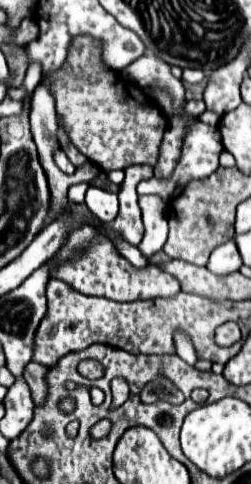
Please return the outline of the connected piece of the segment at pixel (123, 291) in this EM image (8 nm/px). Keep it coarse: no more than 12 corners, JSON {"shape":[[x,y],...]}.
{"shape":[[93,225],[67,235],[51,279],[113,301],[175,297],[179,281],[123,259]]}

